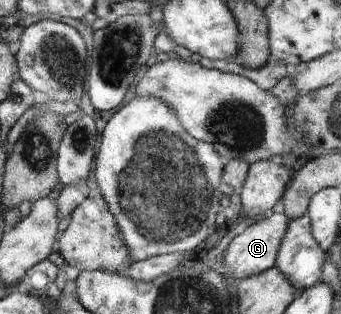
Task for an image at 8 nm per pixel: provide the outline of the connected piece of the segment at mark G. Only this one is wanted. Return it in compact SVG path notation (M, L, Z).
M274 213L257 221L248 222L245 231L236 235L229 244L224 255L224 264L231 278L237 278L238 281L257 275L276 265L278 261L278 252L281 251L281 245L289 230L289 217L284 213Z

